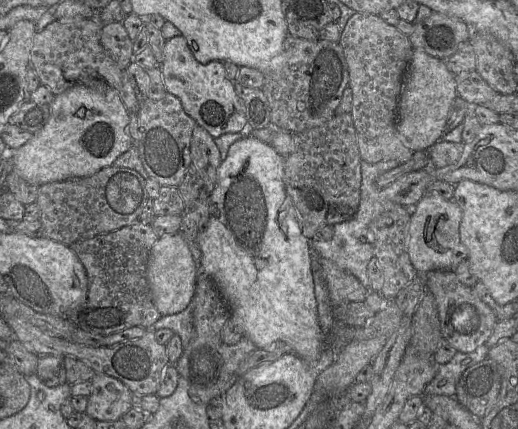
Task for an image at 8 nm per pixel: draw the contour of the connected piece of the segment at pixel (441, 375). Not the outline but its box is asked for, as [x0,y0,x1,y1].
[423,346,489,397]

